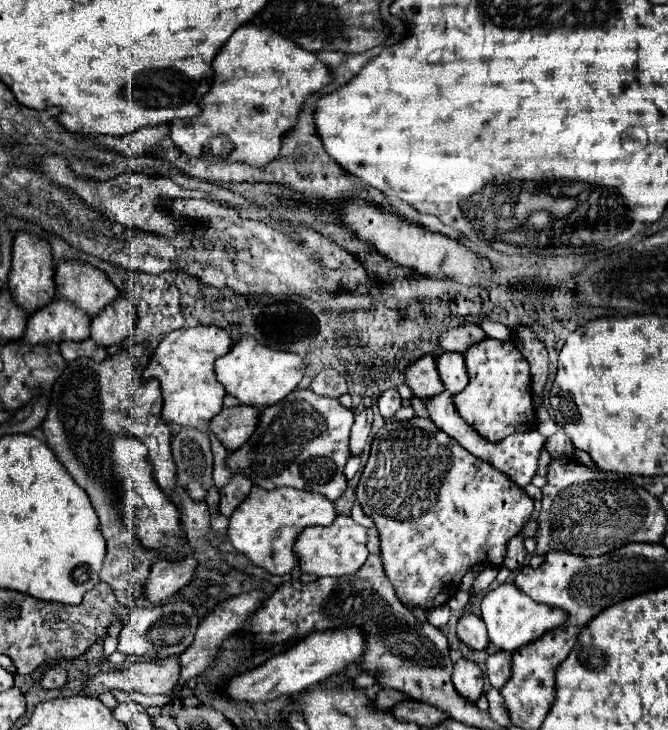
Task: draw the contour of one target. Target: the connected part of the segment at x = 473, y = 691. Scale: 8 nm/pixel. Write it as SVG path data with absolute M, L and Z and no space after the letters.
M458 660L454 664L454 674L452 674L452 684L458 690L460 696L464 696L470 702L476 702L482 692L484 692L484 678L482 670L478 668L476 662L472 660Z

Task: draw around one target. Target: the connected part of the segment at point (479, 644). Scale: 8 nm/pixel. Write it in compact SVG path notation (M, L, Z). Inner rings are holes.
M472 610L462 612L462 616L458 620L458 626L456 626L456 634L472 650L484 650L488 646L488 636L486 636L484 622Z

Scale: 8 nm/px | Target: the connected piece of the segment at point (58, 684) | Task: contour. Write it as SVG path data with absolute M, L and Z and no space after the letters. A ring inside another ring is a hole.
M52 666L42 678L42 686L48 688L48 690L50 688L62 688L66 684L66 680L68 680L66 670L62 666Z

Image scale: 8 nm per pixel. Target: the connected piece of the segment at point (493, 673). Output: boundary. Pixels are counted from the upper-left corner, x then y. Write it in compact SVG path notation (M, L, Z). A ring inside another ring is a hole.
M494 652L486 660L486 674L488 680L494 688L502 688L506 680L510 678L510 664L512 664L512 654L510 652Z

